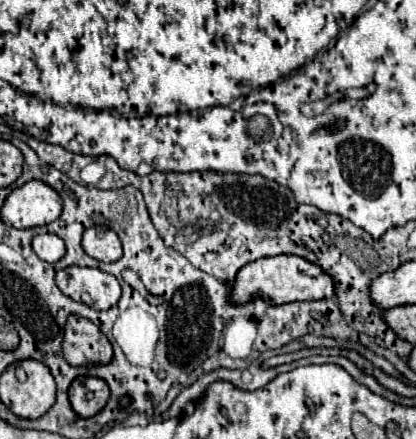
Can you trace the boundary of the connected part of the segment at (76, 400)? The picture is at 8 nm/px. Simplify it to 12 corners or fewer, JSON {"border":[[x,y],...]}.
{"border":[[100,377],[72,381],[72,409],[92,417],[106,405],[110,389]]}

